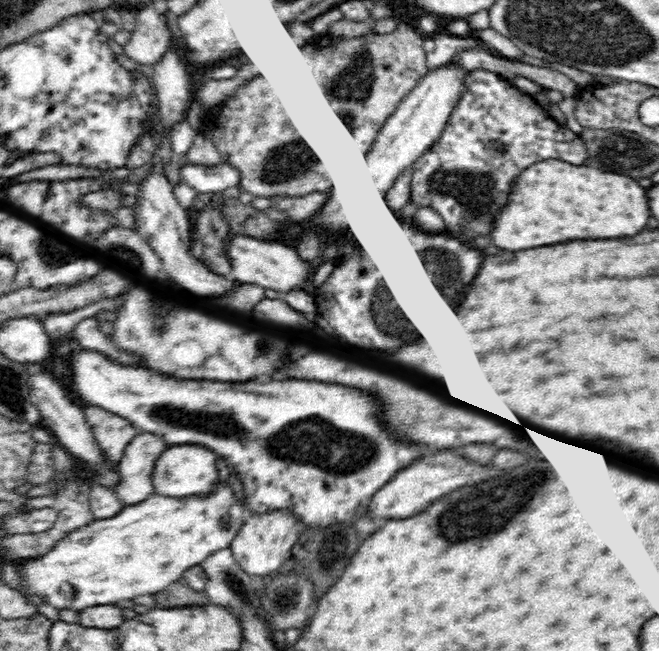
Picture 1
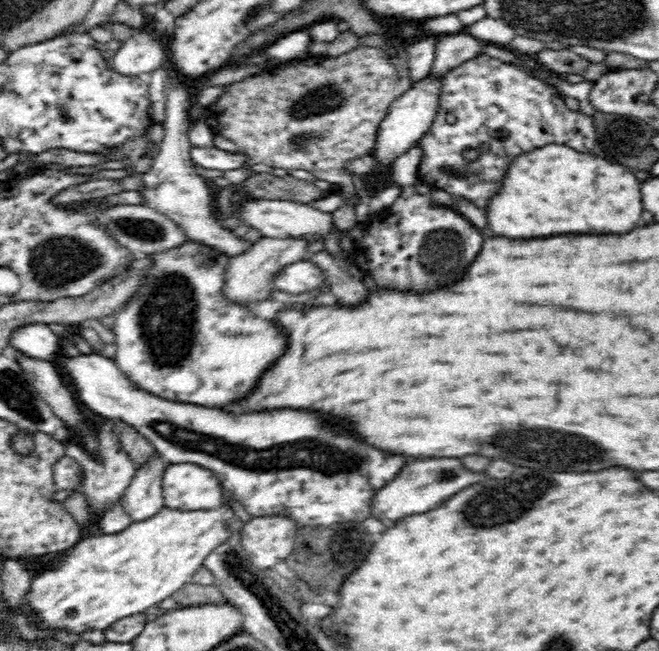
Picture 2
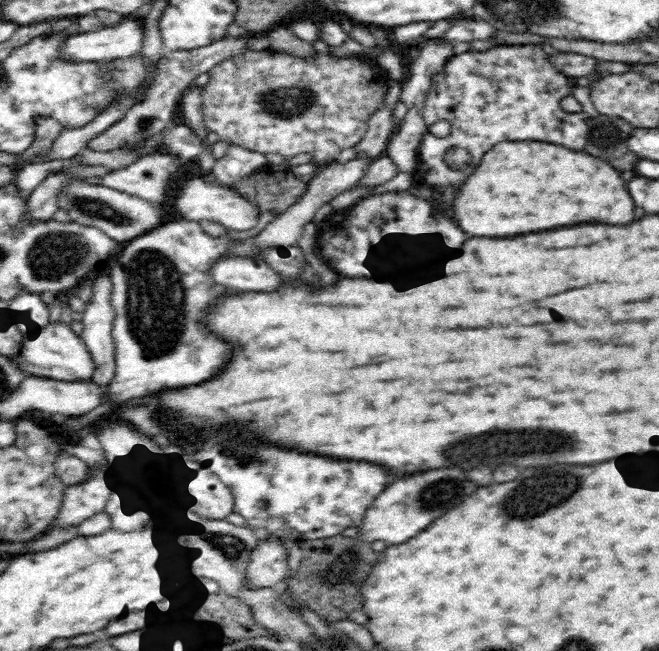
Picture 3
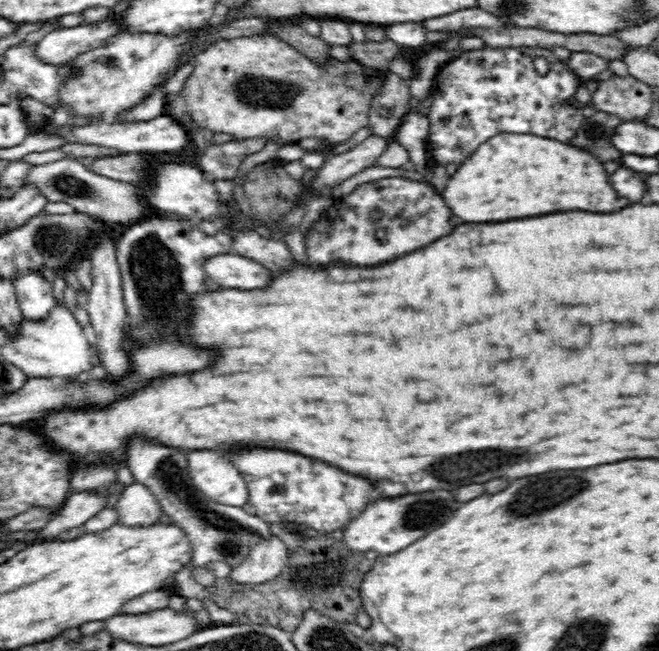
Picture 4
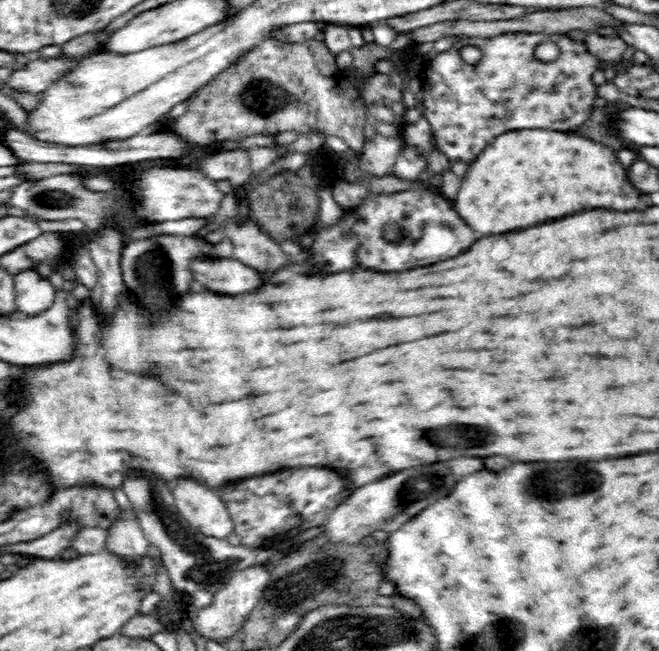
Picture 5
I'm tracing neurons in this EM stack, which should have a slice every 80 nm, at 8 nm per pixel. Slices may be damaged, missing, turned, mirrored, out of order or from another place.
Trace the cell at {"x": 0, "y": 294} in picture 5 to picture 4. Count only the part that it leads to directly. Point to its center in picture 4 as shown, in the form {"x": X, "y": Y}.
{"x": 1, "y": 301}

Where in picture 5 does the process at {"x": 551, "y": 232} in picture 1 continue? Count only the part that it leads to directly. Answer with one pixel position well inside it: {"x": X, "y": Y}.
{"x": 527, "y": 178}

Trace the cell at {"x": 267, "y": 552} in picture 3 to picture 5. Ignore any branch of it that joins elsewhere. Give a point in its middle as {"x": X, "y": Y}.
{"x": 232, "y": 607}

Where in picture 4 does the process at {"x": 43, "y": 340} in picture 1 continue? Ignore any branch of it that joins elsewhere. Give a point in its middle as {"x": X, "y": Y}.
{"x": 35, "y": 296}

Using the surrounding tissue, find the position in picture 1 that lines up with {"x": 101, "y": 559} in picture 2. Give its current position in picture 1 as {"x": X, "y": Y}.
{"x": 81, "y": 545}

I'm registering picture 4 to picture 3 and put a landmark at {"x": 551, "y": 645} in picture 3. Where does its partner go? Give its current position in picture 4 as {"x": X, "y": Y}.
{"x": 548, "y": 638}

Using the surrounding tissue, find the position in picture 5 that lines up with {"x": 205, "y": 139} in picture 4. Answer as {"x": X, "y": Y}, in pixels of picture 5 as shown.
{"x": 222, "y": 147}

